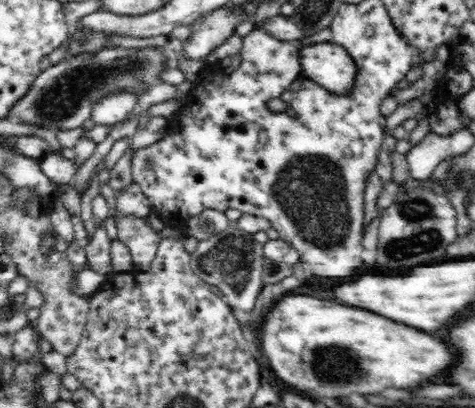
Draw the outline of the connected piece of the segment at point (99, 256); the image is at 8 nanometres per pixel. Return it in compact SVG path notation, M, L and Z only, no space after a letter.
M105 225L98 226L96 233L89 239L85 247L88 269L101 274L113 272L111 240L112 234L106 230Z

